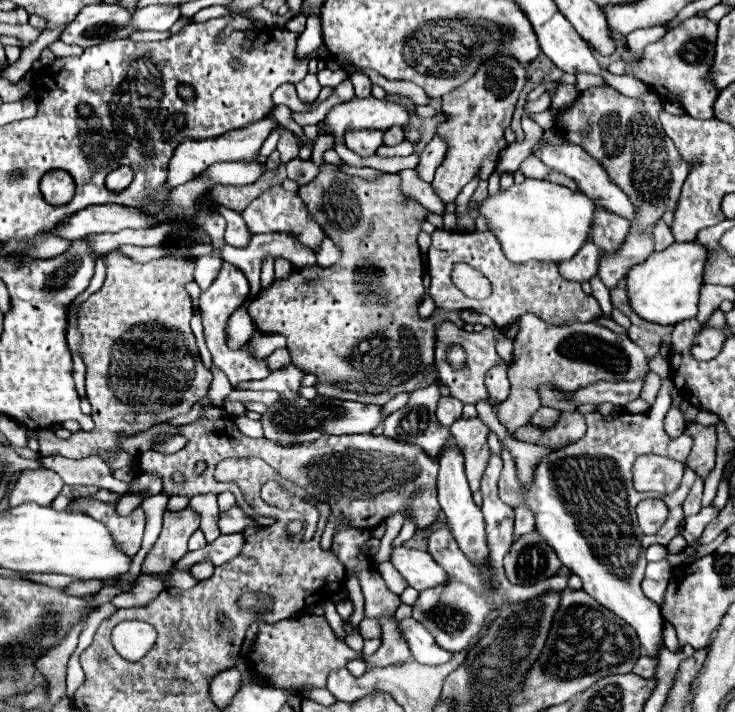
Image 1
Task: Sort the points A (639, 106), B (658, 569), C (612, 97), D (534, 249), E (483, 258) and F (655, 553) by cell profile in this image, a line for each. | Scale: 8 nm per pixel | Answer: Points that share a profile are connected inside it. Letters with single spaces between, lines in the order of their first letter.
A C
B
D
E
F

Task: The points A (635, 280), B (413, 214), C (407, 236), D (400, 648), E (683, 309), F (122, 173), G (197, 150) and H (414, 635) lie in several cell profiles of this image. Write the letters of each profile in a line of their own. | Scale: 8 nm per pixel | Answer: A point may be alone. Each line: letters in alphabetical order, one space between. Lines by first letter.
A E
B C
D
F
G
H

